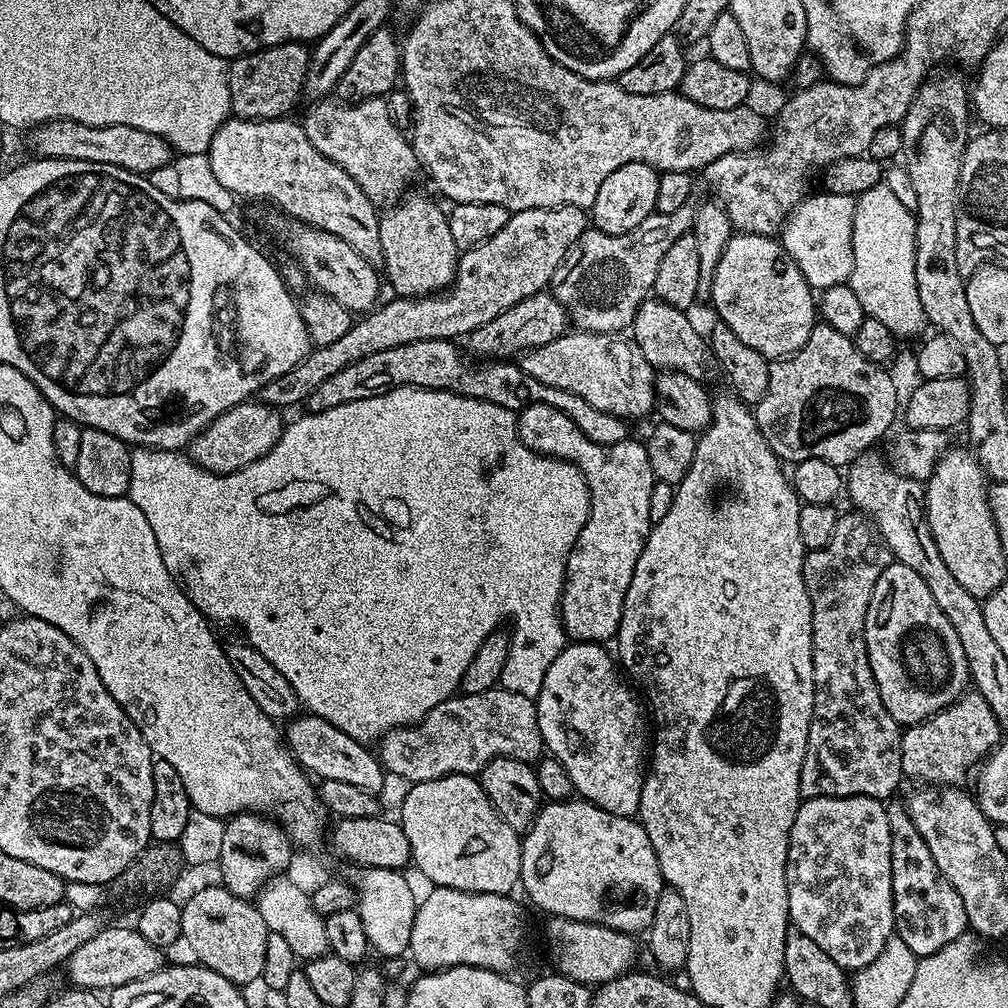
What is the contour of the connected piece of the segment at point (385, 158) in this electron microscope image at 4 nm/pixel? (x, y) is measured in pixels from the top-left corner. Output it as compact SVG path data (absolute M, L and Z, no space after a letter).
M325 98L311 105L312 109L302 117L306 130L306 138L314 142L315 148L330 162L342 166L358 186L362 186L362 194L370 198L370 202L377 206L391 206L400 203L408 188L416 180L416 172L421 171L420 160L412 149L411 139L397 126L392 118L389 101L384 98L375 100L358 100L352 103L341 102L336 98Z

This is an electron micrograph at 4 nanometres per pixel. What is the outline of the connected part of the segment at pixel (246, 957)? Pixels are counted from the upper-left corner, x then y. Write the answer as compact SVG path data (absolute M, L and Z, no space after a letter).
M217 886L217 888L200 888L188 901L183 901L180 913L182 914L182 930L180 931L183 943L188 943L188 948L193 952L195 959L203 964L205 968L214 970L218 974L222 974L222 978L229 980L231 984L237 986L245 986L244 984L252 984L259 981L262 977L262 966L266 966L266 938L268 937L269 930L266 923L262 920L262 914L259 913L257 905L251 899L243 896L236 896L230 891L229 888Z

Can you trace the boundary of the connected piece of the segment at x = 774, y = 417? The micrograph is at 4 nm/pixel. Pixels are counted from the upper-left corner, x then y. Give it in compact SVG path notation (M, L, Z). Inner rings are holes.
M817 322L806 338L806 346L793 356L786 356L770 363L770 386L766 398L754 405L754 415L760 432L770 450L781 461L795 462L806 458L822 458L837 466L851 465L869 451L888 432L888 427L898 420L896 384L887 367L862 358L856 341L846 334L838 334L830 325Z

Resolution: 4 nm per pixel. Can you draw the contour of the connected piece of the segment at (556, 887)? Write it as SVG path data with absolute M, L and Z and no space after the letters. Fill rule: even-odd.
M573 798L570 800L557 800L555 802L545 803L540 811L537 812L536 817L533 818L532 824L529 826L527 832L523 833L522 843L520 845L519 887L521 889L524 888L525 894L528 895L542 911L548 912L547 915L549 917L561 916L562 918L581 920L582 922L590 922L591 924L601 924L602 926L613 928L619 932L640 934L652 927L654 909L658 906L658 894L662 894L662 890L665 886L664 875L660 873L658 858L654 854L654 846L650 842L646 830L641 826L639 819L631 816L610 814L606 810L594 806L586 799Z

